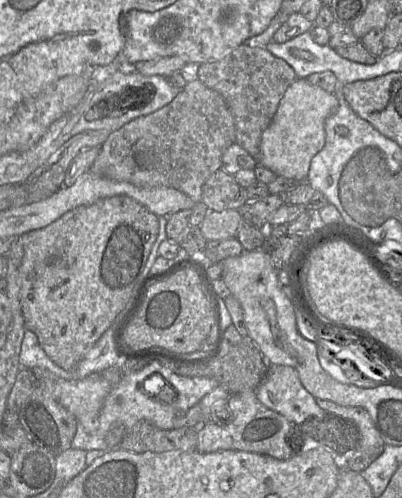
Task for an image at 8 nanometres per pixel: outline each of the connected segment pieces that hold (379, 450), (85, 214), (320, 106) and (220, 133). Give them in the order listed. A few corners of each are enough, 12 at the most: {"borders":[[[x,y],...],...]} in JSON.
{"borders":[[[322,399],[327,414],[353,422],[360,439],[339,459],[361,473],[383,453],[386,444],[367,410]],[[116,195],[19,236],[24,325],[73,370],[158,216]],[[297,78],[261,137],[257,162],[307,180],[334,93]],[[195,79],[110,132],[90,170],[199,203],[236,143]]]}

